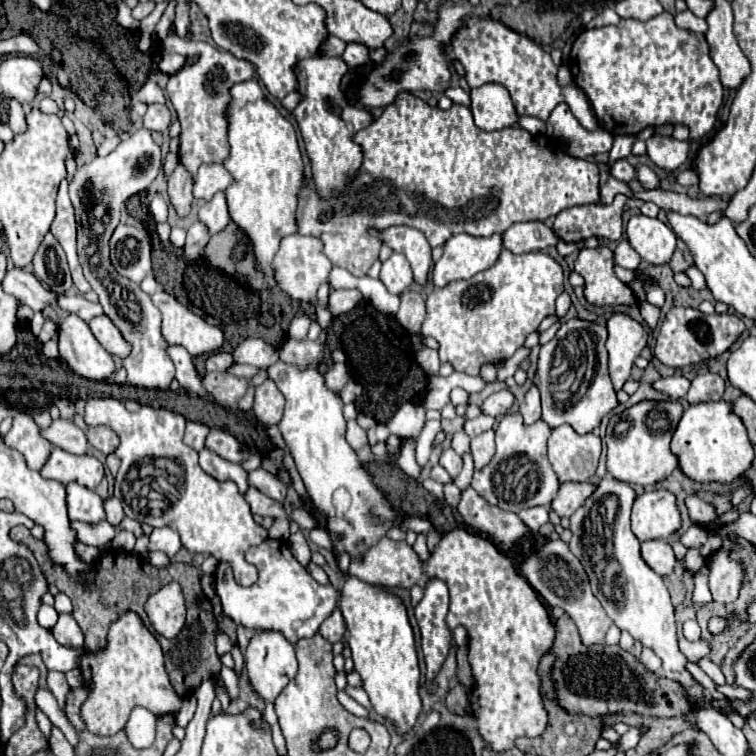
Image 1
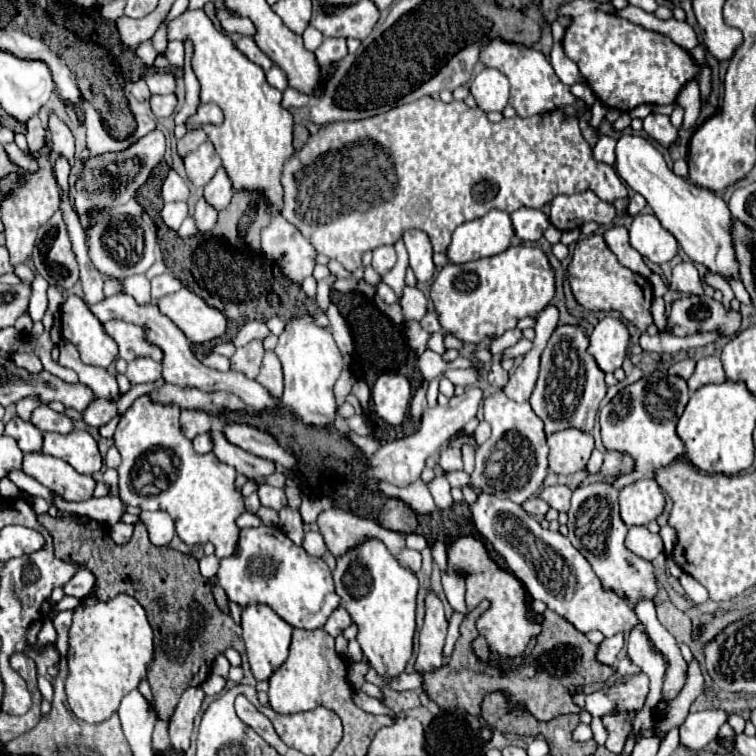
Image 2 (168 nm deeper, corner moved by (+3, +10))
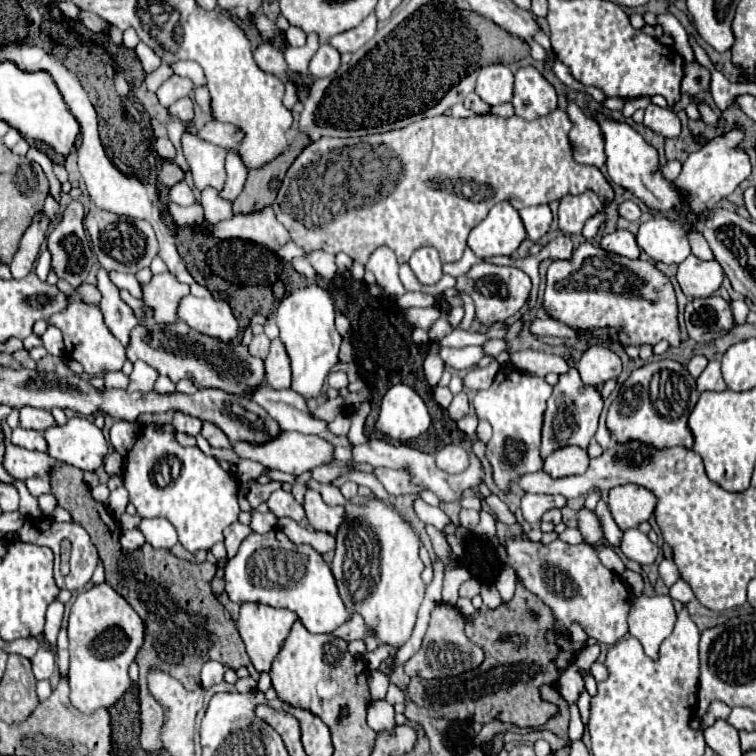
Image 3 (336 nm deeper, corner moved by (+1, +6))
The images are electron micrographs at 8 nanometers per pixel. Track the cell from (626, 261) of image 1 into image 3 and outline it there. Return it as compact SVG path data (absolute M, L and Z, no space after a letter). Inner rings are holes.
M625 229L603 235L601 247L609 253L617 253L617 255L623 255L629 259L639 259L639 253L641 253L637 243L635 243L635 235L631 231L625 231Z

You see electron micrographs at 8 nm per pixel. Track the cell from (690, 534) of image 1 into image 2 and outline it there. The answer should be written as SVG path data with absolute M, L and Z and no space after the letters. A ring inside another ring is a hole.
M661 527L661 531L659 531L659 535L661 535L661 539L663 539L663 543L665 543L665 551L667 553L671 553L673 551L673 547L675 547L675 541L677 541L677 533L675 533L675 529L673 527Z

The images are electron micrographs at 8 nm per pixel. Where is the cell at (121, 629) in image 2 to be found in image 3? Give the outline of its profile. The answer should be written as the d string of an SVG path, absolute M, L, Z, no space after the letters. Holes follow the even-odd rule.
M107 583L77 595L69 613L69 687L71 703L85 715L117 703L131 687L129 665L143 647L143 621L133 607Z

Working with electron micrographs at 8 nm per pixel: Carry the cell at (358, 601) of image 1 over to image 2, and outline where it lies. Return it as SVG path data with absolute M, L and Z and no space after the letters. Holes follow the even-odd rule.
M367 539L345 555L337 557L333 581L341 605L353 617L359 627L357 641L369 661L369 665L383 675L395 677L405 671L405 665L413 653L415 635L415 599L419 591L419 579L403 567L397 557L379 539Z

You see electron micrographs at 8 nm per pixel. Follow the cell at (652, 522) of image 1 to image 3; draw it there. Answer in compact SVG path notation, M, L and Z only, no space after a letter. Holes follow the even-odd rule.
M621 485L609 491L609 511L615 523L625 531L647 521L657 505L657 497L639 485Z

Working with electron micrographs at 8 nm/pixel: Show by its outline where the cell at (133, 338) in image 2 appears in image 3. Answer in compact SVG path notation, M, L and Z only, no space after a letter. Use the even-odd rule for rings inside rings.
M175 321L169 325L153 323L149 325L149 329L139 323L131 331L129 345L125 347L125 351L131 363L141 359L155 367L161 375L167 375L173 383L177 383L179 379L191 379L197 387L217 387L227 393L245 395L245 391L265 381L263 361L257 361L257 357L249 357L247 347L205 337L195 329L187 327L183 321Z

